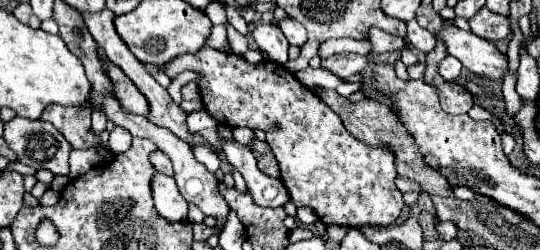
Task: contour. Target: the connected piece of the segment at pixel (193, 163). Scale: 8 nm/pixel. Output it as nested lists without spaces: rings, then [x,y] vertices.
[[[92,93],[92,95],[90,95],[90,105],[92,105],[92,107],[98,107],[98,105],[100,105],[100,107],[106,111],[106,115],[108,115],[110,121],[114,121],[116,125],[128,129],[134,137],[146,137],[146,139],[154,141],[154,143],[158,145],[158,149],[164,151],[164,153],[172,159],[174,179],[176,179],[176,183],[178,183],[178,189],[180,189],[182,197],[186,197],[186,201],[190,201],[190,203],[194,203],[196,207],[200,207],[200,211],[202,211],[204,215],[214,215],[214,217],[218,217],[218,227],[224,225],[230,207],[228,207],[228,203],[224,201],[224,197],[220,195],[220,191],[218,191],[218,179],[206,169],[206,165],[202,165],[202,163],[196,161],[190,145],[186,145],[182,139],[178,139],[170,129],[158,127],[158,125],[150,123],[146,117],[138,117],[138,115],[132,115],[132,113],[122,111],[116,99],[104,99],[100,93]]]

